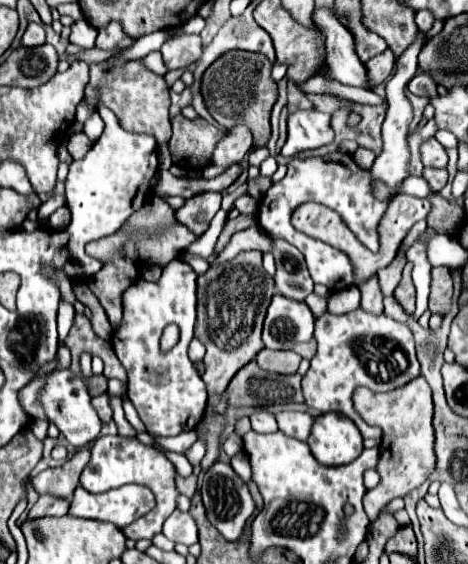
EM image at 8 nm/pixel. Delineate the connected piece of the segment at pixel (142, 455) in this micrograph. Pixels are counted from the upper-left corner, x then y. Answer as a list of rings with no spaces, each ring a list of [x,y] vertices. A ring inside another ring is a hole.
[[[119,435],[99,437],[91,447],[91,461],[87,463],[87,467],[81,473],[81,485],[89,493],[105,493],[105,491],[121,487],[125,483],[139,483],[139,485],[149,487],[155,495],[157,505],[147,515],[139,517],[137,521],[123,527],[121,531],[127,539],[133,539],[133,541],[153,539],[153,535],[161,533],[163,521],[175,511],[175,499],[179,493],[175,489],[175,467],[173,467],[173,463],[161,451],[147,447],[147,445],[139,443],[137,439],[123,439]]]

